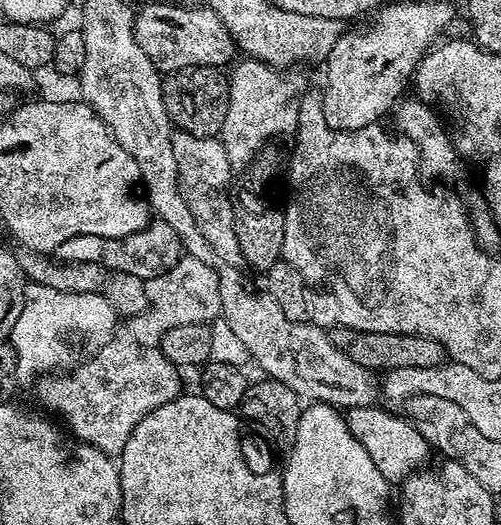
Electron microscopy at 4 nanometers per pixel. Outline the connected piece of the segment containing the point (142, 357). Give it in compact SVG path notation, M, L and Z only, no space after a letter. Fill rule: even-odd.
M187 255L181 256L180 262L170 267L170 271L150 279L147 282L147 289L148 309L142 314L121 320L113 329L111 337L97 348L101 349L97 351L96 357L82 362L77 369L69 368L64 371L69 373L64 373L61 377L41 376L40 386L36 389L41 403L57 413L55 416L63 422L73 438L98 447L98 451L109 455L118 455L123 451L126 447L126 439L130 439L134 427L142 418L150 415L150 411L162 407L162 403L170 403L175 397L181 396L181 370L164 354L162 348L164 336L179 325L211 323L221 316L219 279L208 261Z

